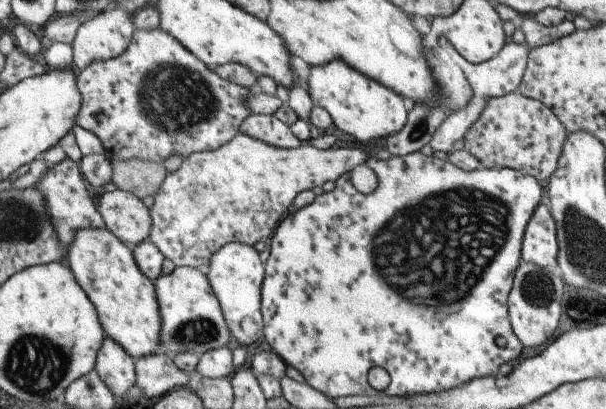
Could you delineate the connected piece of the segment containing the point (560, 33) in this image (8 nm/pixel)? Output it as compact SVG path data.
M523 17L519 29L524 35L524 43L529 48L542 46L557 38L569 35L574 29L573 23L564 19L554 26L547 26L536 22L533 17Z

